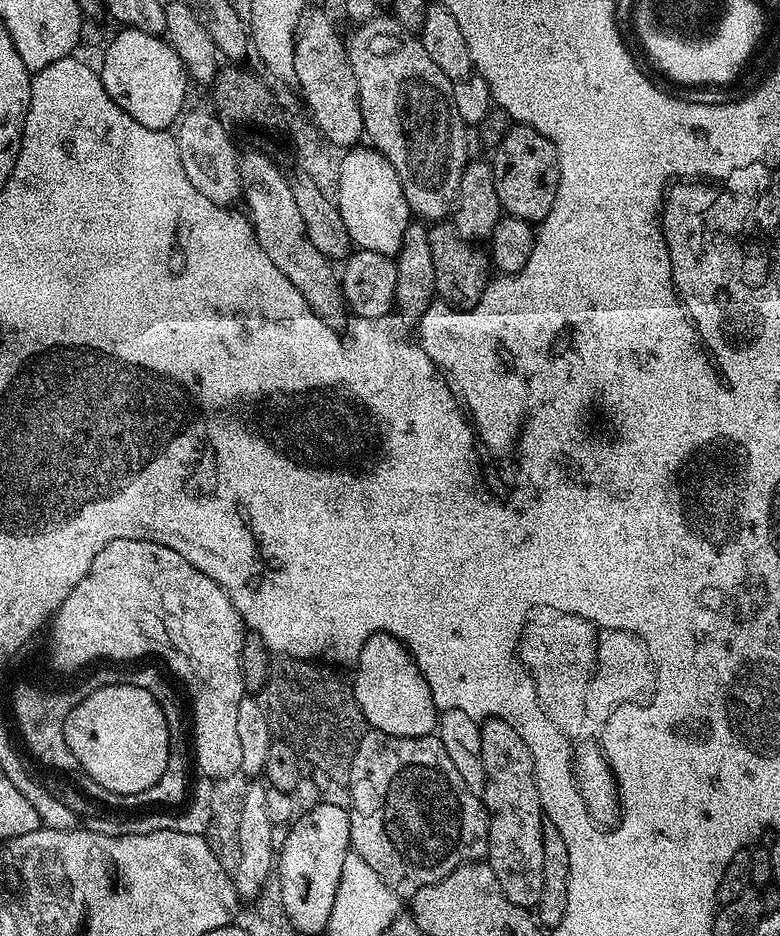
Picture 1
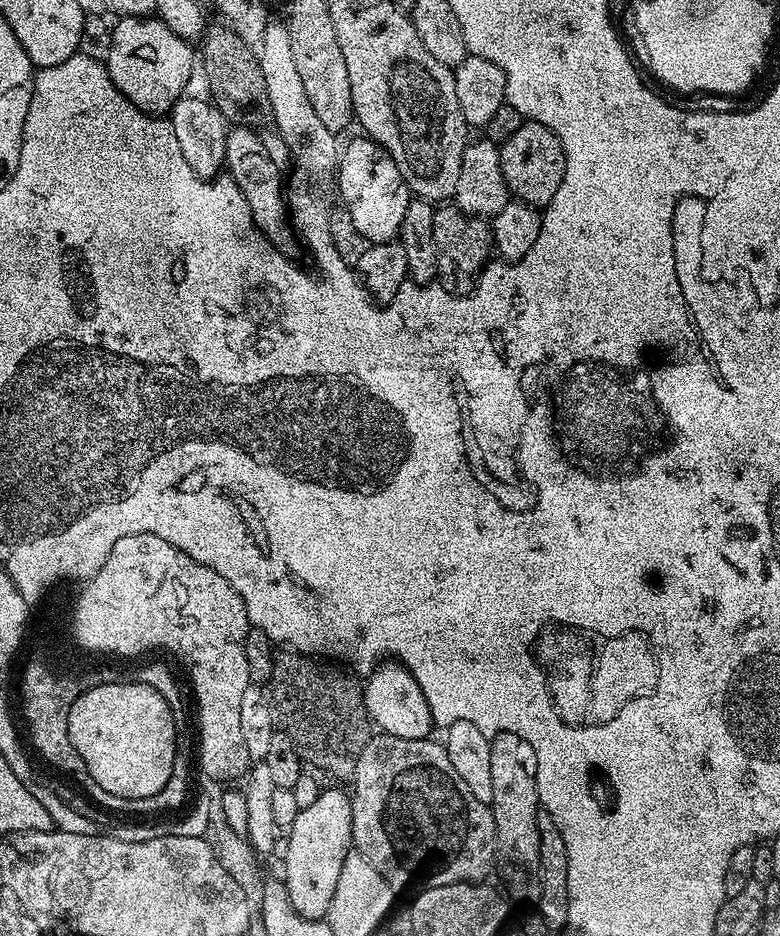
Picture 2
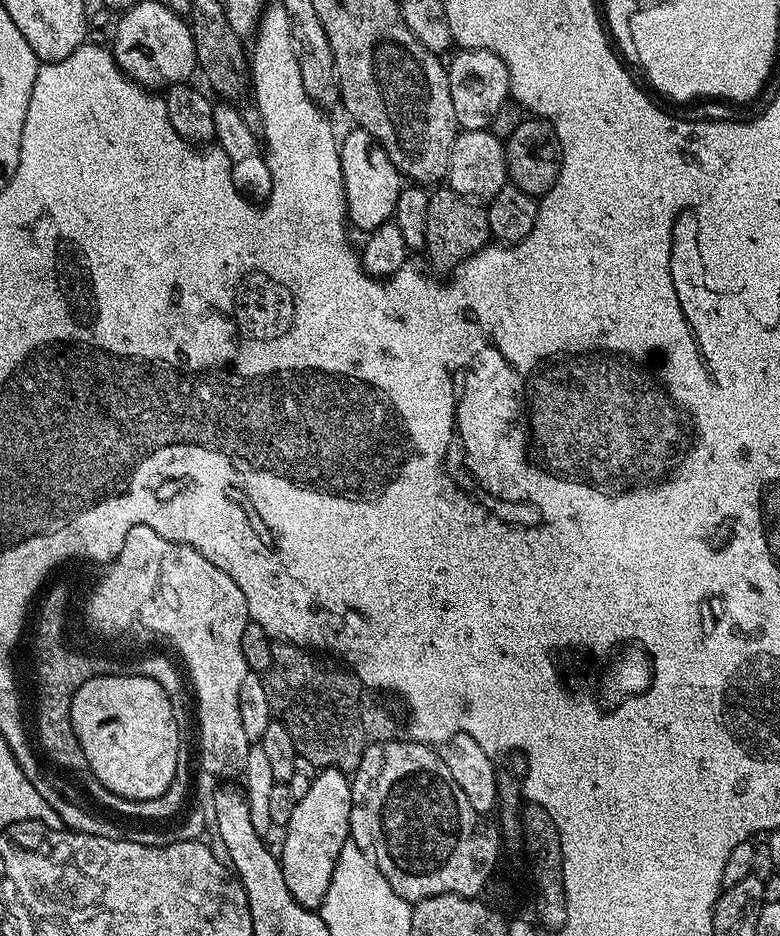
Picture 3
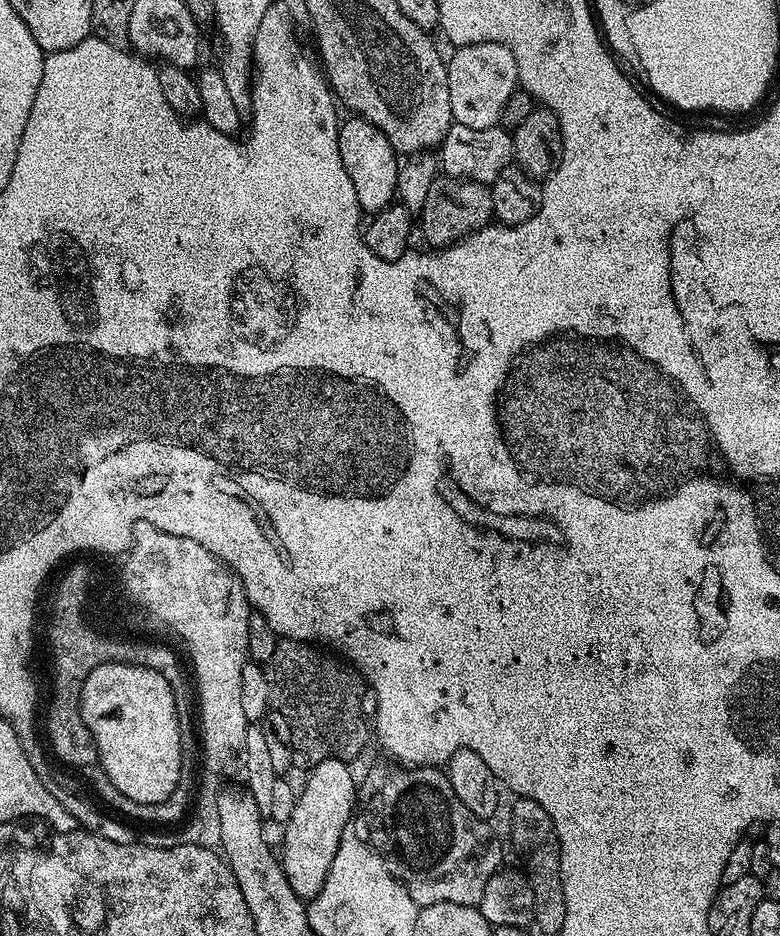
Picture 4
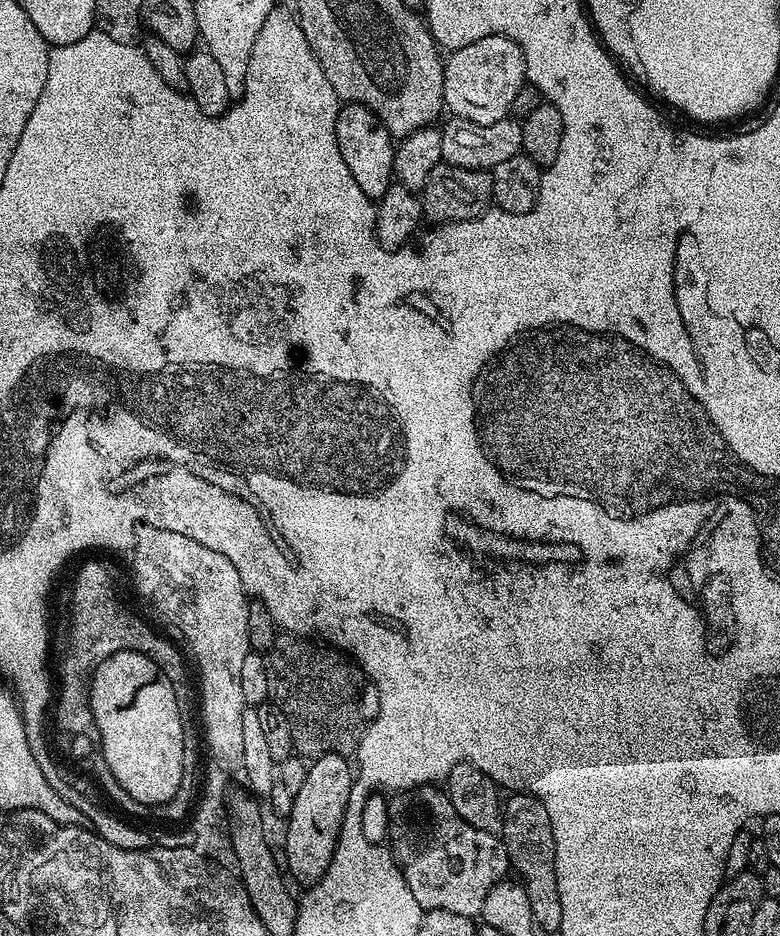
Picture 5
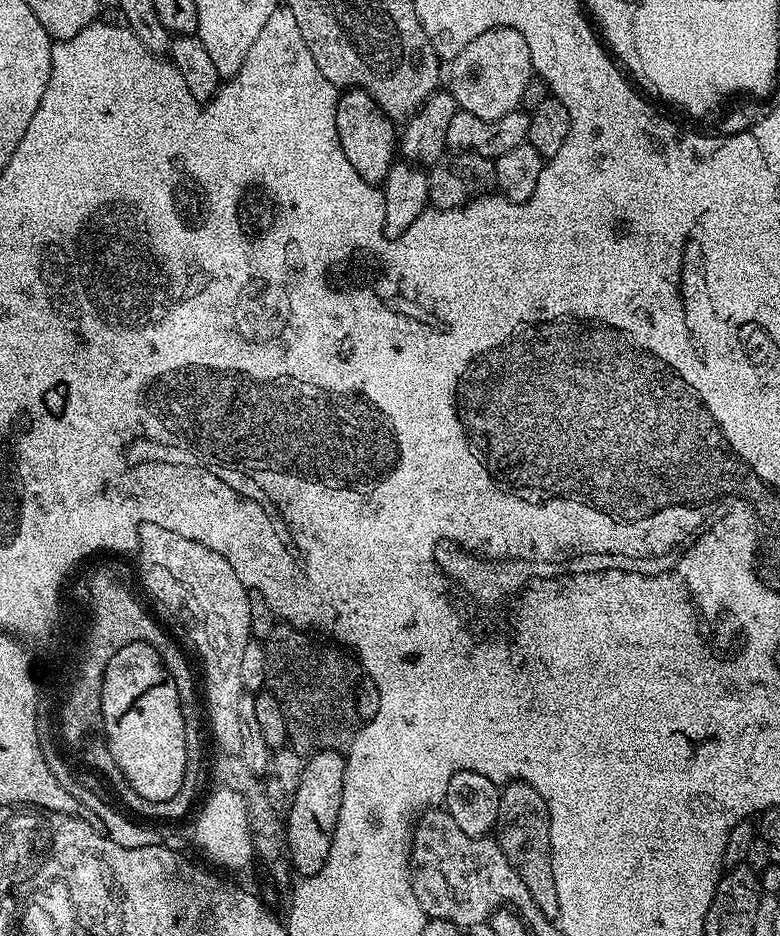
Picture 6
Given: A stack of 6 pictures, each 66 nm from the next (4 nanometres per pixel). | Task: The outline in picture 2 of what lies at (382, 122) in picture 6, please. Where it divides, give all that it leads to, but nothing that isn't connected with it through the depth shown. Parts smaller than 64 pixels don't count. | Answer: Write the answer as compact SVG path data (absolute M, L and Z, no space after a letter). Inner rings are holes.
M363 134L343 145L338 156L338 180L340 176L340 196L344 199L344 208L352 219L352 228L368 244L385 244L388 240L395 240L400 235L402 217L406 214L406 206L410 199L408 184L402 178L398 166L394 166L394 158L390 158L388 151L381 144L375 144Z

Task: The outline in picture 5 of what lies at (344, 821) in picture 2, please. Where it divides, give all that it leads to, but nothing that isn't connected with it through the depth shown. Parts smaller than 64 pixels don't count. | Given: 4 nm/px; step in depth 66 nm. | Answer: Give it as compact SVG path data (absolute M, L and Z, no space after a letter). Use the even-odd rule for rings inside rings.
M330 753L328 759L319 756L307 767L305 782L296 796L293 796L292 809L286 817L288 829L282 851L287 875L292 875L303 886L311 886L322 879L326 874L326 866L330 866L330 858L334 858L338 834L342 830L342 818L346 814L354 783L354 779L346 773L344 763L336 760L333 753Z

